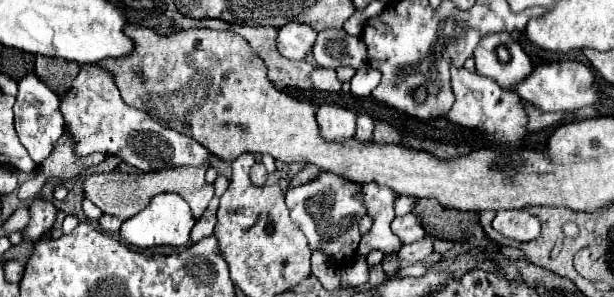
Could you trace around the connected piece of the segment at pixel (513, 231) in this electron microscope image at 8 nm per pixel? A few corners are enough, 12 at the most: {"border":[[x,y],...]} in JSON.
{"border":[[526,209],[498,211],[492,227],[514,241],[540,235]]}

